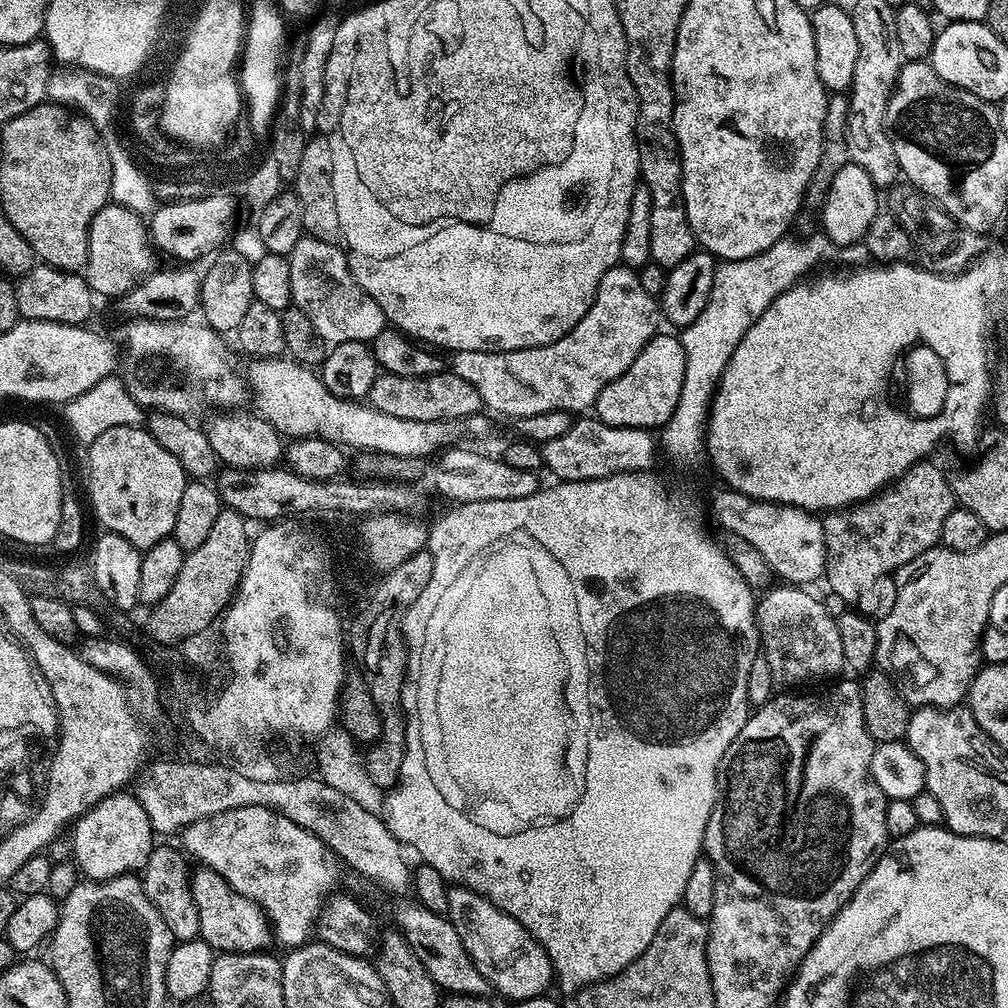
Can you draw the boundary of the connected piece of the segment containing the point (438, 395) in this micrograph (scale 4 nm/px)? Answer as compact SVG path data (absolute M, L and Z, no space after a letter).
M450 370L430 377L419 376L418 378L377 375L370 393L370 403L373 408L383 412L415 420L442 420L455 417L457 414L476 414L482 408L478 390L470 386L466 378L458 378L458 374Z

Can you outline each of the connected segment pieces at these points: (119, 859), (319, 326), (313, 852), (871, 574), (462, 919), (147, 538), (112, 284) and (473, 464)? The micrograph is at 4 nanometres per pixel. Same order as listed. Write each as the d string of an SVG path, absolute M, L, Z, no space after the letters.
M124 790L95 804L70 831L74 840L72 860L81 877L95 881L139 873L154 847L154 831L146 812L135 796Z
M305 234L298 246L294 246L288 261L292 303L314 322L314 330L318 330L329 345L359 340L370 342L386 327L383 310L358 286L348 265L348 253L340 244L322 242Z
M244 805L229 812L214 814L207 820L194 822L183 830L182 837L183 851L193 861L200 860L196 862L217 872L230 887L253 900L263 910L268 923L272 925L272 935L277 945L285 944L285 949L291 950L309 942L325 899L337 891L336 883L340 880L342 869L341 861L335 853L314 833L268 808Z
M918 463L910 470L906 470L906 474L902 474L896 481L889 484L883 492L877 492L871 500L854 504L850 508L833 510L823 517L828 547L826 581L828 580L829 585L827 587L834 594L838 594L849 609L869 618L875 617L881 611L880 600L876 597L880 580L886 579L888 575L889 579L899 572L902 566L906 566L926 550L940 544L942 522L946 522L946 514L950 514L950 510L957 507L958 501L952 492L952 480L944 477L943 470L932 463Z
M449 887L446 915L454 930L458 930L458 938L462 938L462 946L466 946L474 966L478 966L489 985L497 988L506 999L513 1002L534 1000L543 997L548 987L553 987L552 959L544 947L514 917L494 906L482 894L469 888Z
M114 426L110 430L106 430L106 434L98 434L98 438L94 438L94 442L87 445L86 452L88 452L88 492L92 495L92 508L96 511L97 518L105 524L103 527L107 531L116 532L122 538L126 538L133 546L141 550L154 546L154 542L159 540L169 539L174 530L174 518L178 518L178 502L182 502L182 490L186 483L186 475L179 460L174 458L169 450L164 450L163 446L158 444L144 426L134 428Z
M115 202L105 204L90 222L88 231L88 267L86 279L97 297L119 298L134 286L135 278L153 271L154 249L148 239L145 221L135 212Z
M453 446L445 449L437 459L434 482L437 490L451 503L469 504L480 501L513 501L514 498L532 497L542 486L539 473L517 470L507 465L503 459L486 457L474 448Z

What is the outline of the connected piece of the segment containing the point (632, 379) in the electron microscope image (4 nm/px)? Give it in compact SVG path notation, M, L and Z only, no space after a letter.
M658 334L634 358L634 362L614 382L610 382L598 394L594 412L604 424L615 428L663 429L678 406L682 386L686 378L688 355L679 335Z

